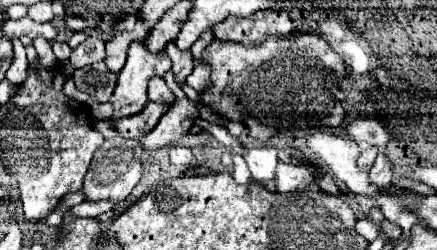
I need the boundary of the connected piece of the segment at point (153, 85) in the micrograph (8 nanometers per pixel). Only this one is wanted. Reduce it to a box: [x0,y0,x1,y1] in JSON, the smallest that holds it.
[148,77,174,101]

